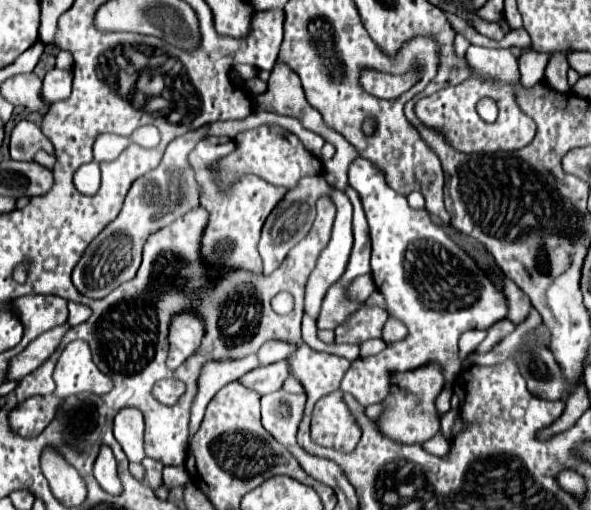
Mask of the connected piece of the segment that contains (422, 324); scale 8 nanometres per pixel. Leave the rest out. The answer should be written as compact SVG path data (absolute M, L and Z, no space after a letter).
M356 158L348 170L348 184L360 194L364 212L368 218L371 240L370 265L376 288L384 296L384 306L388 310L388 316L400 320L408 328L408 334L398 342L388 342L380 354L366 356L366 358L360 356L352 360L348 372L344 374L342 390L350 392L362 406L376 404L382 398L386 398L390 370L414 370L426 364L438 364L442 368L444 382L454 382L456 374L462 368L462 364L458 364L460 334L474 328L486 330L494 322L506 318L504 294L492 284L492 280L476 264L476 260L466 256L466 252L446 234L446 230L442 226L436 226L430 220L430 214L426 210L410 208L406 202L406 196L396 194L386 184L386 178L384 174L380 174L380 168L376 168L372 162L364 158Z

